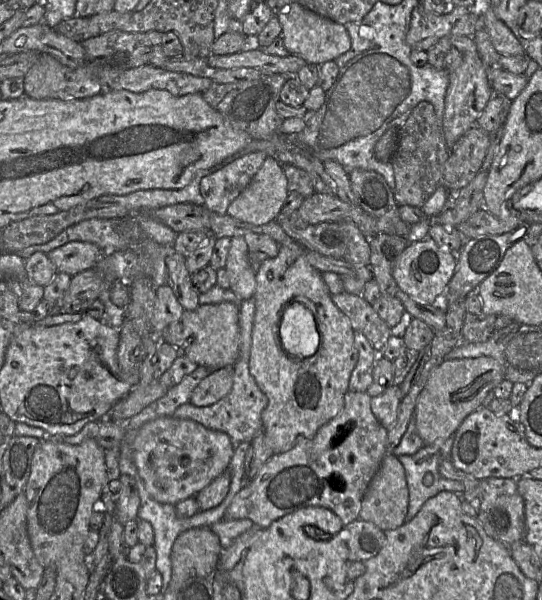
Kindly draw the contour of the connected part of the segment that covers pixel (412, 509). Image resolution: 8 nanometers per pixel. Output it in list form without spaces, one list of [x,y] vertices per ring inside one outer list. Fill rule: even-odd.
[[[453,437],[421,447],[413,455],[397,458],[404,467],[408,487],[408,512],[405,522],[410,521],[423,504],[441,491],[461,495],[464,485],[456,480],[442,477],[438,472],[439,463],[451,458]]]

